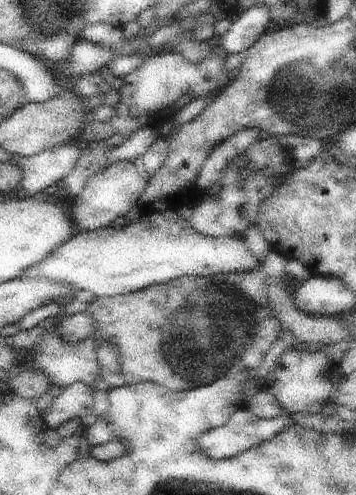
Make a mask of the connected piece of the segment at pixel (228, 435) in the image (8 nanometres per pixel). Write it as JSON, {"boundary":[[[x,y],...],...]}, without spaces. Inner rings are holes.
{"boundary":[[[241,407],[241,409],[237,409],[237,411],[227,419],[227,423],[225,423],[223,427],[215,427],[215,429],[203,433],[203,435],[199,437],[199,441],[197,441],[197,447],[199,447],[199,451],[201,451],[205,457],[209,457],[209,459],[215,459],[215,461],[231,459],[231,457],[237,457],[237,455],[241,455],[243,451],[247,451],[247,449],[251,449],[251,447],[257,447],[257,445],[269,441],[273,435],[277,435],[277,433],[289,429],[293,423],[295,423],[295,421],[293,421],[293,417],[291,417],[289,413],[283,413],[283,415],[277,417],[277,419],[265,421],[265,419],[255,417],[247,407]]]}

